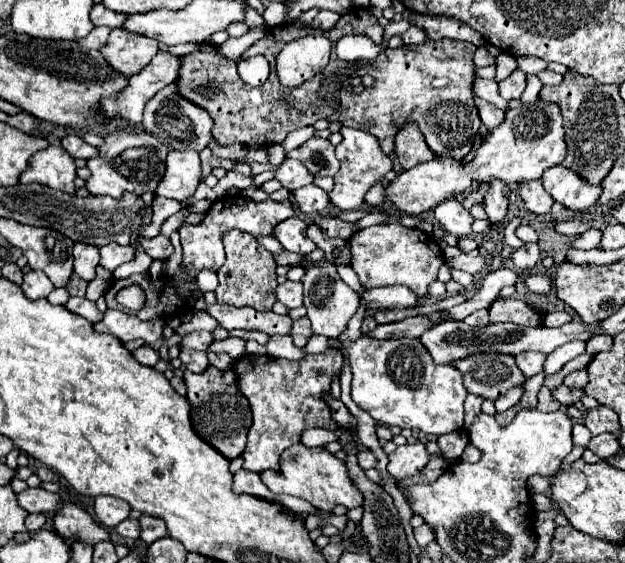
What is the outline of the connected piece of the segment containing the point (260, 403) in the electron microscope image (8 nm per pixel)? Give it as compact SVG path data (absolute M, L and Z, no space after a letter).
M339 352L307 354L297 362L267 354L245 354L237 358L231 368L237 374L237 386L249 400L253 412L253 426L249 428L249 440L243 452L243 468L259 474L263 470L279 468L279 456L285 448L301 440L303 430L327 428L335 432L339 428L331 418L331 408L325 400L325 394L331 392L333 378L341 376L343 370L343 356Z

